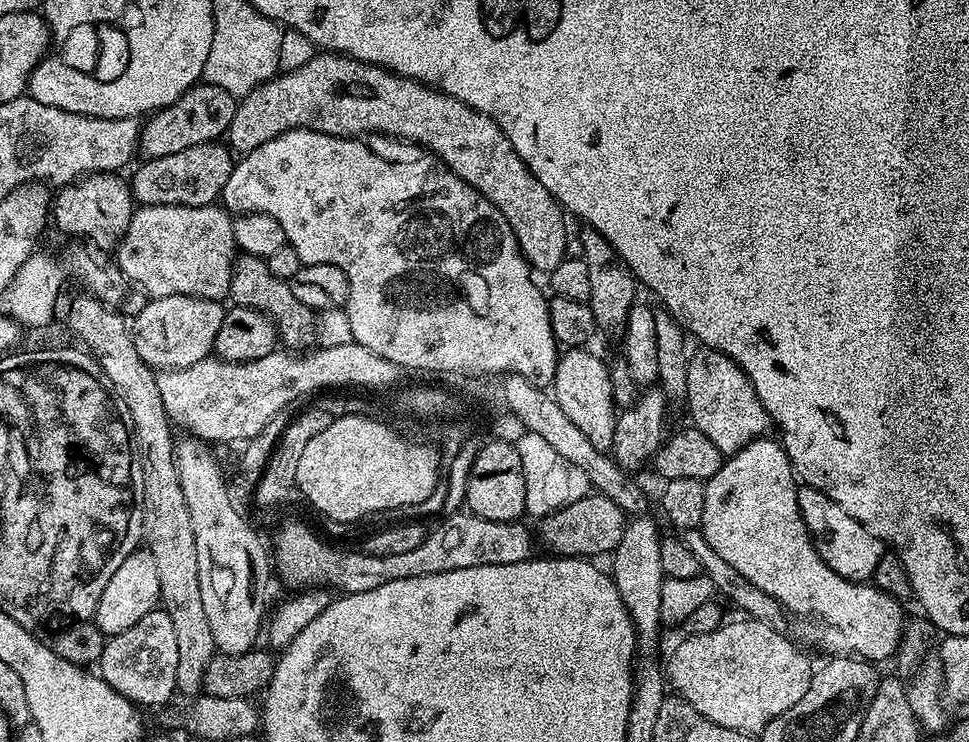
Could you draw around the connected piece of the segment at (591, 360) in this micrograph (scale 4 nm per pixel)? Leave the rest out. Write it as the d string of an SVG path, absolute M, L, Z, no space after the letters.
M587 347L567 349L556 361L556 373L550 388L563 413L598 450L607 453L614 438L618 405L612 400L609 365L604 365L594 353L588 351Z

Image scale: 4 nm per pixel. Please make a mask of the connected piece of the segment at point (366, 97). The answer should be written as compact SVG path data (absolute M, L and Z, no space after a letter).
M320 50L315 54L317 56L312 56L305 64L298 65L293 72L285 71L273 76L265 84L259 84L250 95L237 103L236 113L226 133L226 143L233 153L243 154L258 150L262 142L270 142L278 134L288 132L291 128L309 128L335 136L364 134L360 132L385 132L388 136L401 136L404 140L425 144L428 147L425 149L431 155L441 160L451 172L458 174L458 178L465 180L487 200L494 202L498 210L502 210L506 222L510 222L518 238L521 252L537 273L549 274L566 259L568 232L564 229L565 213L550 194L550 190L546 190L546 186L542 186L542 182L534 178L526 162L518 158L514 146L510 146L510 138L502 134L500 127L491 118L474 111L466 106L466 102L450 94L440 92L437 88L429 88L427 84L420 84L417 80L397 76L377 64L364 64L352 56L327 50Z

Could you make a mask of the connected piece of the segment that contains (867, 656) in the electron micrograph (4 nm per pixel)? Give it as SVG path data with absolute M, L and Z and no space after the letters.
M768 439L751 441L729 455L721 463L718 474L707 480L704 486L706 502L702 505L699 531L703 532L706 542L714 546L716 553L722 557L722 562L730 562L730 566L734 566L734 570L738 570L742 578L754 582L754 586L770 594L770 598L779 600L785 613L821 624L820 644L828 654L851 654L869 662L884 660L887 656L888 659L895 657L906 619L906 613L900 609L903 608L901 601L886 595L871 583L842 578L834 574L834 570L830 570L826 562L822 562L798 510L798 477L792 471L792 463L784 453L784 445L775 439Z

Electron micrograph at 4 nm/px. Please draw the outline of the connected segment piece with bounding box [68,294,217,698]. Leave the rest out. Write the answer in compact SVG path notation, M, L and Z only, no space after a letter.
M87 295L73 298L68 308L68 328L81 340L79 343L100 365L106 378L110 378L118 398L122 398L122 402L126 402L126 410L130 410L132 435L136 437L136 451L140 454L142 466L142 540L154 558L158 570L160 604L164 612L170 614L170 623L174 625L174 635L178 641L176 686L179 695L196 698L204 687L206 666L210 666L217 650L214 634L210 634L206 610L202 610L202 590L198 586L198 550L194 547L194 526L190 526L186 494L182 494L182 482L178 478L177 441L172 440L174 425L166 414L166 406L162 406L157 373L148 367L134 346L129 321L124 321L125 317L119 311L116 313L114 309L107 308L100 301L103 299Z

